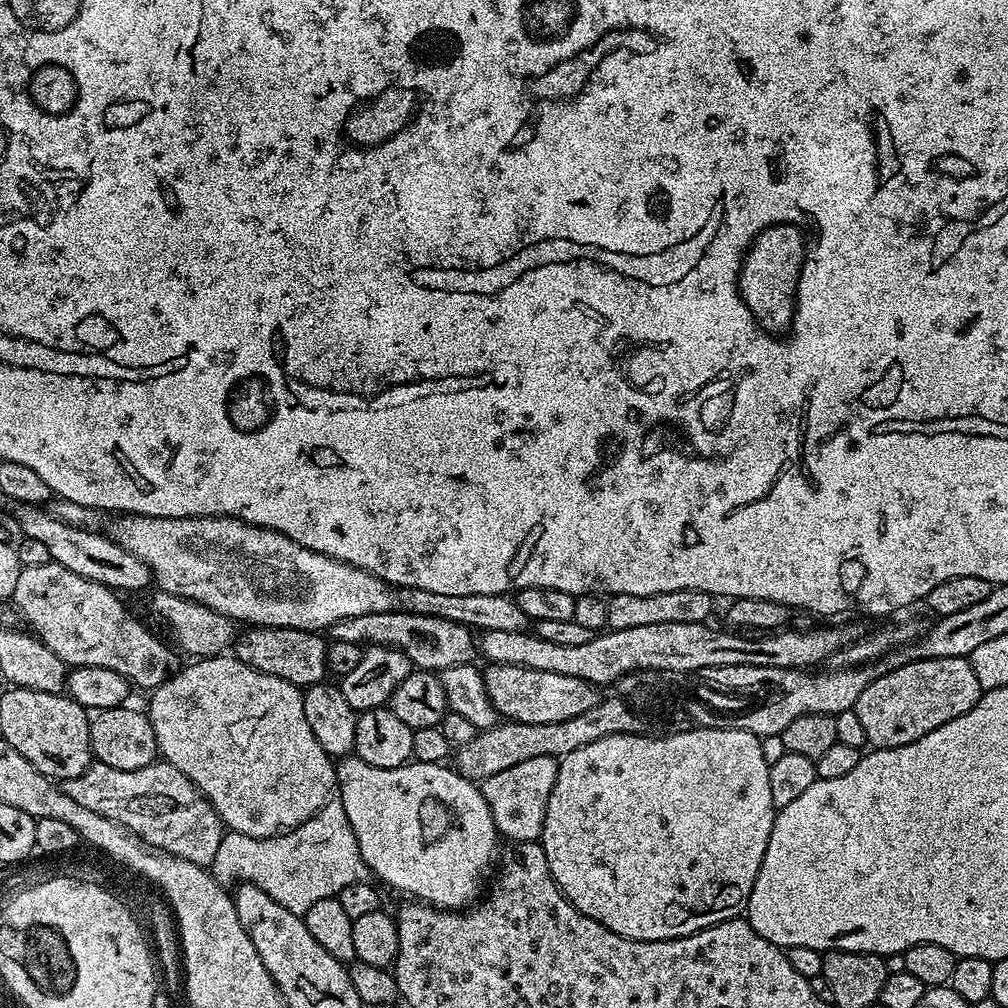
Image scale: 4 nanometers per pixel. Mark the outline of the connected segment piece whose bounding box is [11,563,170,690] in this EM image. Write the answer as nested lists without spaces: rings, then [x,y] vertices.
[[[50,563],[21,567],[11,603],[16,604],[17,610],[24,615],[29,624],[27,627],[36,639],[54,650],[65,665],[72,668],[102,666],[122,674],[129,685],[154,689],[170,675],[169,645],[147,632],[134,617],[128,616],[119,598],[105,584],[73,574],[66,570],[66,566]]]

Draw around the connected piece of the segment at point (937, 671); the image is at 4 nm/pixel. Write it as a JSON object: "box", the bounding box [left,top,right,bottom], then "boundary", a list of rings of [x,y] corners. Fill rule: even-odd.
{"box":[855,658,982,749],"boundary":[[[926,658],[877,676],[858,694],[855,711],[873,749],[906,746],[946,722],[954,722],[980,700],[982,689],[968,658]]]}

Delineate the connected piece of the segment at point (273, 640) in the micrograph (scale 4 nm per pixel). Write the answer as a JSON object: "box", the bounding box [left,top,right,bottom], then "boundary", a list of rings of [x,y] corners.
{"box":[234,626,329,690],"boundary":[[[252,626],[239,633],[234,655],[247,668],[253,668],[262,674],[270,674],[274,678],[282,678],[303,690],[312,684],[321,683],[329,675],[328,644],[324,638],[318,632]]]}

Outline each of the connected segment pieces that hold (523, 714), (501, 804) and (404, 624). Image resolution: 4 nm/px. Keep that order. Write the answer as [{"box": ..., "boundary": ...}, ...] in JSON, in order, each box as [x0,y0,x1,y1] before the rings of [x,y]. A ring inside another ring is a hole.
[{"box":[483,664,598,722],"boundary":[[[488,664],[483,673],[492,704],[508,722],[566,722],[566,718],[575,718],[577,714],[590,710],[598,699],[597,685],[582,678],[566,678],[566,674],[550,674],[546,670],[530,670],[526,666],[509,664]]]},{"box":[479,756,559,842],"boundary":[[[555,756],[529,758],[527,762],[518,762],[518,766],[510,766],[510,770],[486,778],[479,785],[492,811],[492,821],[507,839],[509,836],[512,842],[539,841],[546,822],[546,802],[550,802],[550,790],[554,790],[559,765]]]},{"box":[330,612,478,674],"boundary":[[[379,612],[342,618],[332,624],[330,636],[338,642],[397,648],[402,654],[406,654],[406,658],[410,658],[413,669],[437,674],[445,672],[450,666],[473,663],[478,656],[478,640],[473,629],[465,624],[450,622],[446,618],[423,616],[413,612]]]}]

